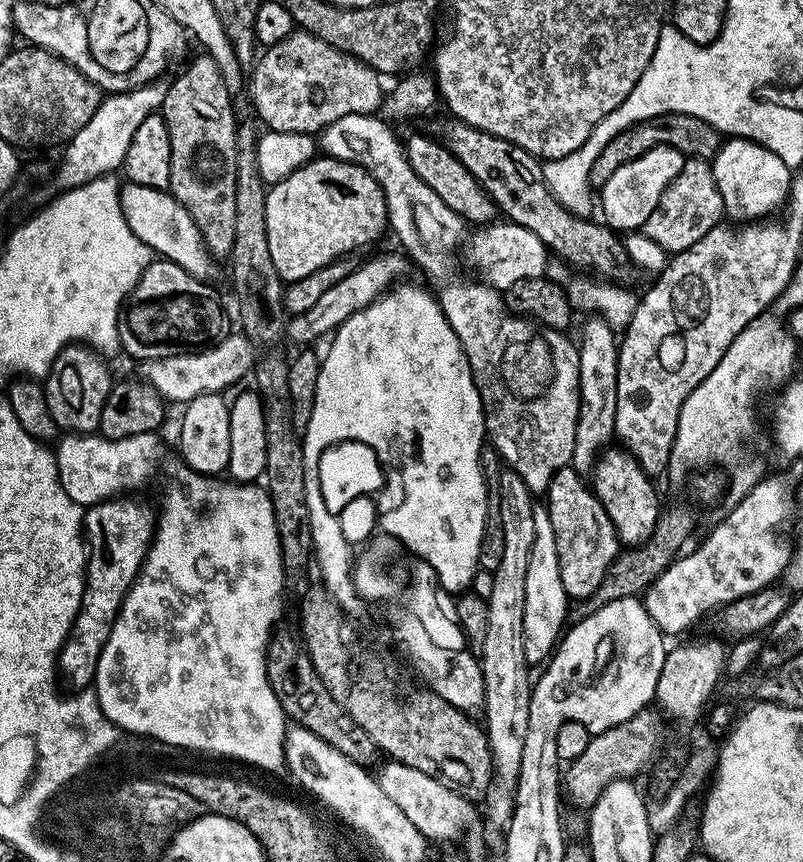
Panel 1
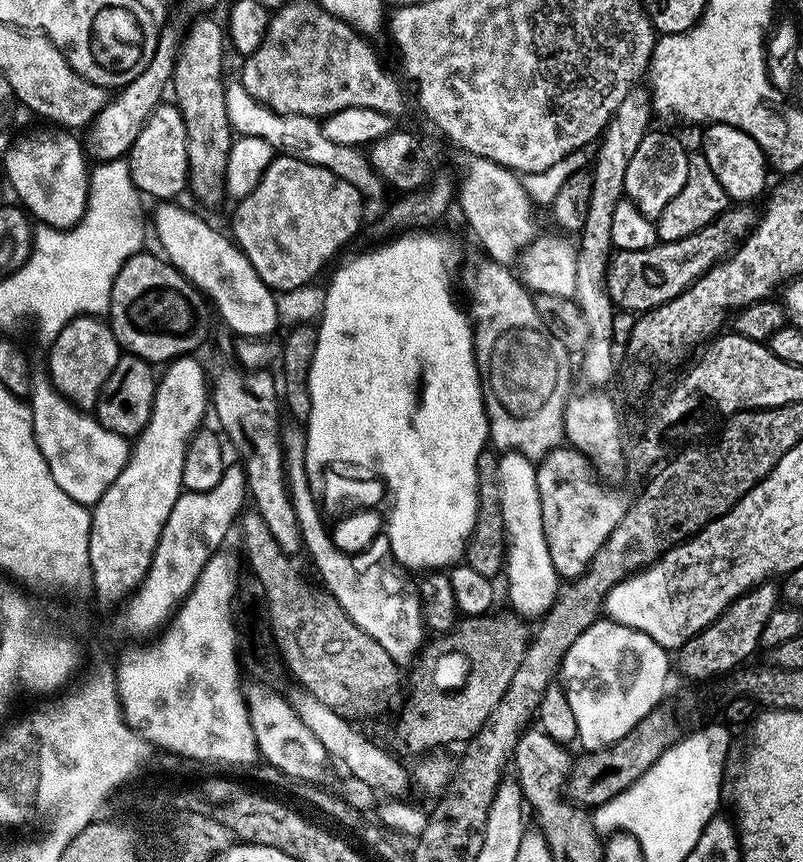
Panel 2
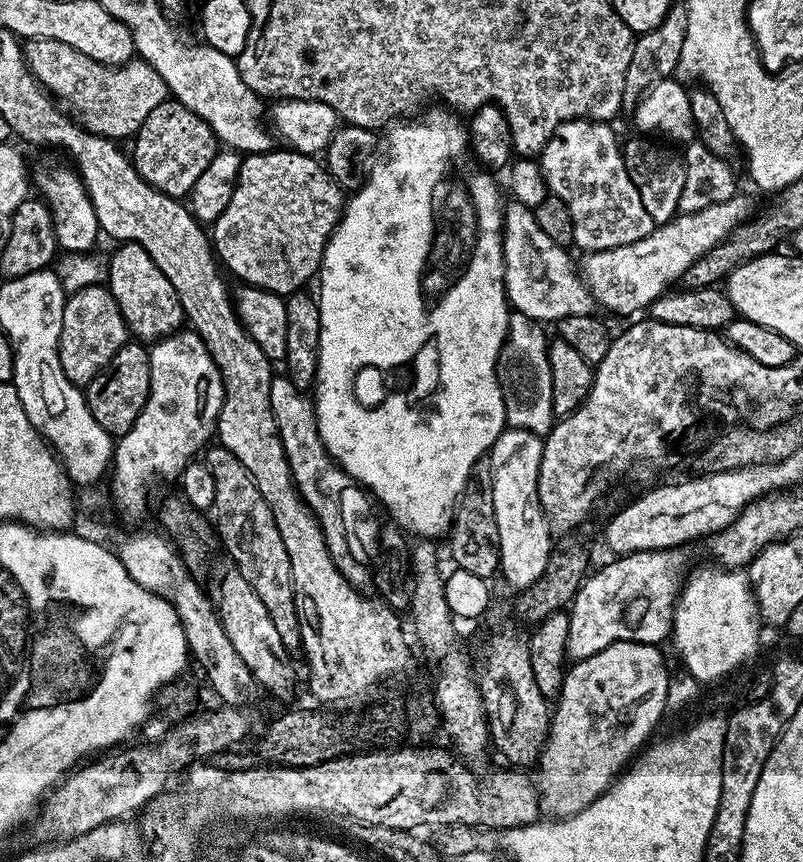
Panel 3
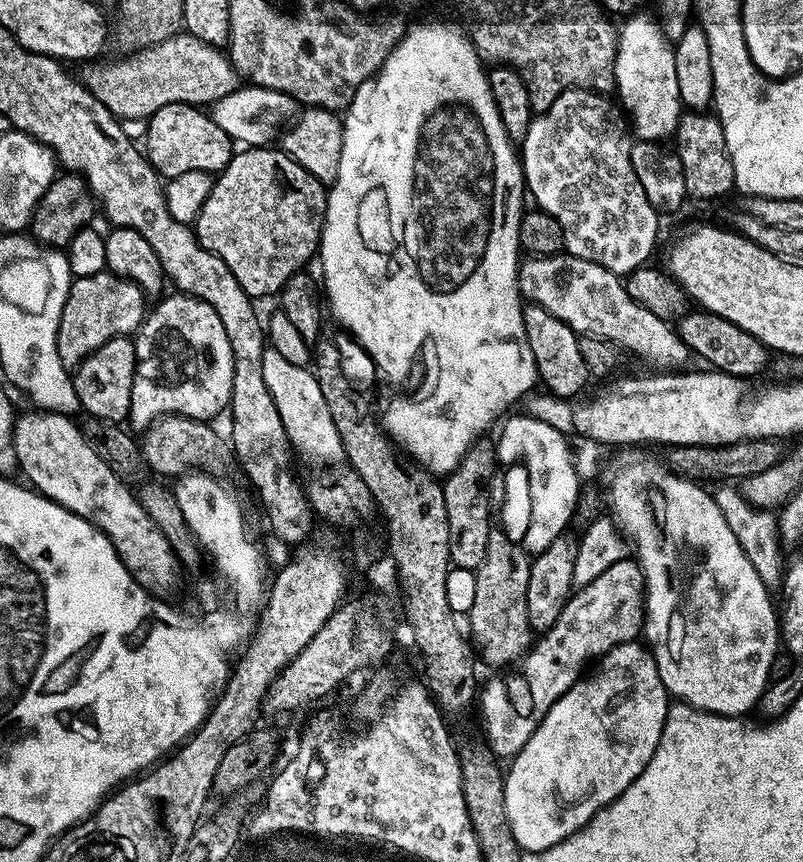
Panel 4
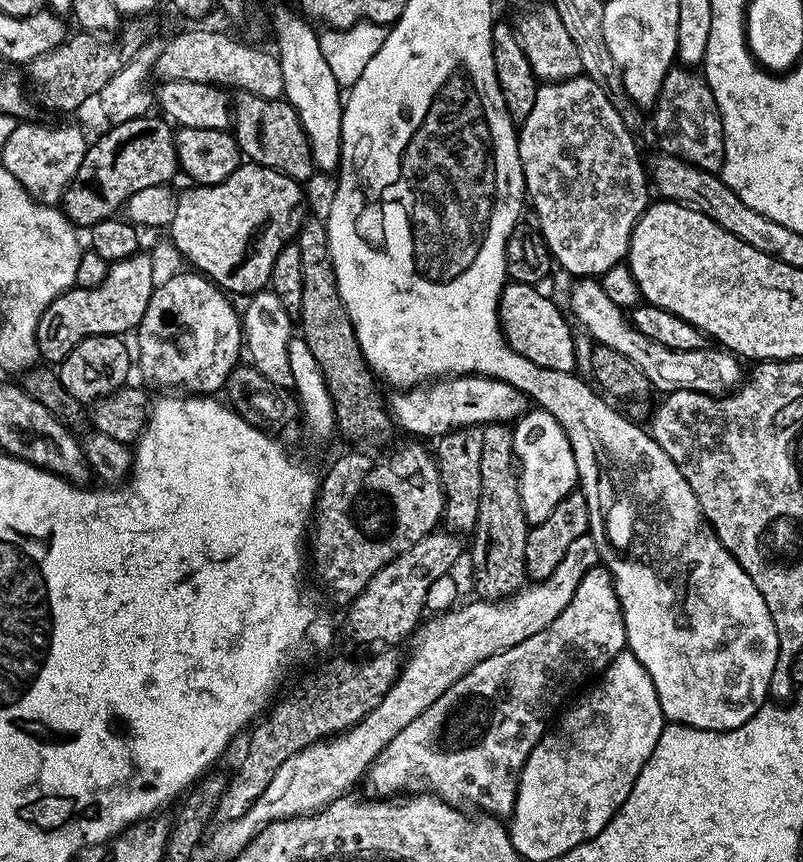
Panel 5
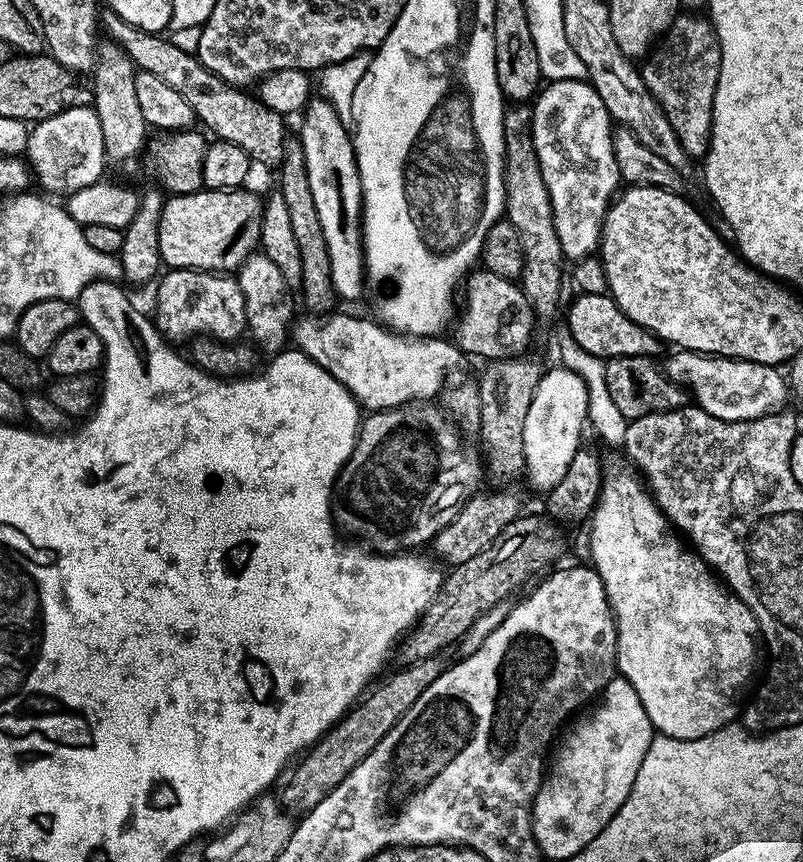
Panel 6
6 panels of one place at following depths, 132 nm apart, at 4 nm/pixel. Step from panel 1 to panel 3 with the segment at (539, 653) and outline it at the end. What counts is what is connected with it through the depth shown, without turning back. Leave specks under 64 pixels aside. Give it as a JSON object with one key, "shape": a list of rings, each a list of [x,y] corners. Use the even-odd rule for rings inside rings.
{"shape":[[[521,428],[501,432],[490,449],[494,514],[500,539],[500,572],[515,590],[526,589],[539,578],[554,547],[554,536],[548,530],[538,498],[538,470],[543,449],[541,437]]]}

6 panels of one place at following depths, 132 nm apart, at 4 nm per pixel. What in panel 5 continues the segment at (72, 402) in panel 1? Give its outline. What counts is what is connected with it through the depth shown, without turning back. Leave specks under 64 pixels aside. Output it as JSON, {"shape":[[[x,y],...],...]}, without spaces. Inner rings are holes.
{"shape":[[[141,250],[135,256],[109,263],[108,276],[98,286],[81,288],[73,286],[63,292],[38,318],[36,341],[40,360],[48,366],[58,366],[74,350],[82,338],[91,336],[119,336],[139,328],[146,306],[150,306],[152,292],[157,286],[158,275],[152,269],[152,260]]]}

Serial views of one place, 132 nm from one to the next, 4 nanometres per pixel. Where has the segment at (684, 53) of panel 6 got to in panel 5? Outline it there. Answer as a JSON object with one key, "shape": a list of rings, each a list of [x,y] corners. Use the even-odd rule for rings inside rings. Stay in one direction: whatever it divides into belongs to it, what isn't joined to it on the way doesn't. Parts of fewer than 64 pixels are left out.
{"shape":[[[673,66],[662,82],[652,114],[650,124],[652,120],[656,140],[660,143],[659,151],[663,155],[682,158],[682,162],[690,162],[690,166],[719,173],[724,165],[724,127],[716,99],[704,75],[688,66]]]}

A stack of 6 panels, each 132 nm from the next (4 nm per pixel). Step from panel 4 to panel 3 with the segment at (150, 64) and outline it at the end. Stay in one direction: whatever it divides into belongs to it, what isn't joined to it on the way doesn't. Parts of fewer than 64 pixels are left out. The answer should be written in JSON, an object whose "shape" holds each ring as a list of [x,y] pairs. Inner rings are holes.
{"shape":[[[54,38],[24,40],[22,49],[29,70],[45,93],[59,101],[85,132],[105,136],[107,140],[124,142],[127,136],[135,137],[142,122],[150,118],[150,110],[170,96],[158,70],[139,58],[124,64],[103,64]]]}

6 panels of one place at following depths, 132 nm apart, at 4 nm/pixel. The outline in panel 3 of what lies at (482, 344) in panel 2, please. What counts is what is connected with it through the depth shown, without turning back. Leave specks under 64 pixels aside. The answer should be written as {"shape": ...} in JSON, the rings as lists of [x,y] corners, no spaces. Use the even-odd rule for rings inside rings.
{"shape":[[[513,311],[508,318],[508,336],[500,351],[498,375],[500,389],[504,395],[504,418],[508,428],[521,428],[533,432],[541,438],[552,430],[554,417],[552,415],[552,383],[550,382],[550,362],[548,361],[549,337],[544,337],[544,332],[537,321],[526,318],[521,312]]]}

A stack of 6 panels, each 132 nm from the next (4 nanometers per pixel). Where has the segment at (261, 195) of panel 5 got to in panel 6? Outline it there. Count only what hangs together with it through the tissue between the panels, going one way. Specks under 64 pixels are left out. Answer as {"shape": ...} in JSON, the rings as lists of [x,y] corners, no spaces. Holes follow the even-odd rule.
{"shape":[[[201,190],[185,196],[169,195],[164,201],[158,226],[160,259],[169,269],[194,268],[197,272],[232,274],[255,253],[260,239],[264,200],[245,190]]]}

